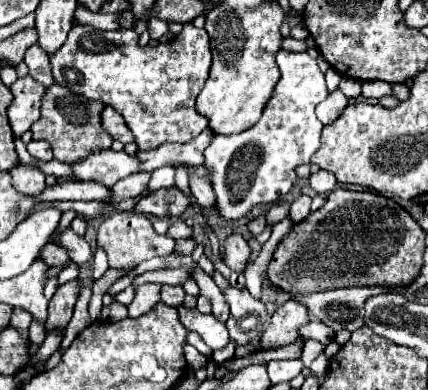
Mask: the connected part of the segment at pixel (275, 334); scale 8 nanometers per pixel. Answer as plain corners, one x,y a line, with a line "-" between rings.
289,300
281,304
267,326
267,330
261,334
261,344
263,350
273,350
273,348
283,348
293,342
301,340
299,328
309,322
309,312
305,306
301,306
295,300

